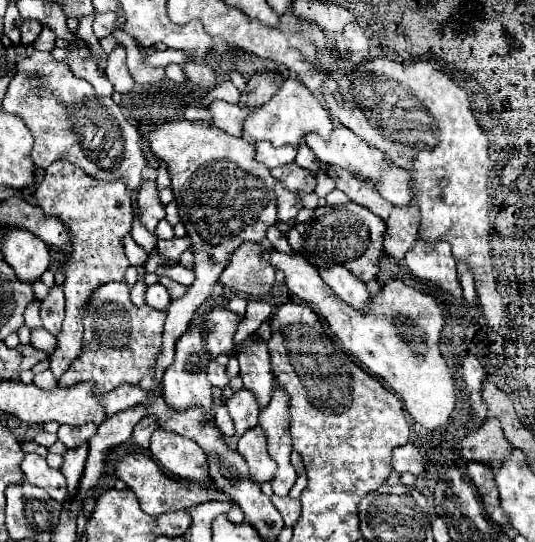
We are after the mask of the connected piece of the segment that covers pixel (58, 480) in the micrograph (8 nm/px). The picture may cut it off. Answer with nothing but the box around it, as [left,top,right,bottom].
[21,454,67,502]

